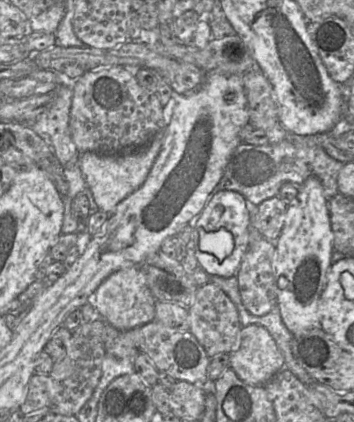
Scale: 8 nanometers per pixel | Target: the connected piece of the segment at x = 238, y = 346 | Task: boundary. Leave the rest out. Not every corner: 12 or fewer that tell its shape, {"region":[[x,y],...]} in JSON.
{"region":[[242,326],[230,368],[251,386],[265,386],[284,366],[266,328]]}

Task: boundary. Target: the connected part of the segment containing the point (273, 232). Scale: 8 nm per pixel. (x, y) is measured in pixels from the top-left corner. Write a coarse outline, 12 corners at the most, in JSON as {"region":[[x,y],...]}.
{"region":[[279,197],[247,203],[250,222],[268,240],[284,225]]}

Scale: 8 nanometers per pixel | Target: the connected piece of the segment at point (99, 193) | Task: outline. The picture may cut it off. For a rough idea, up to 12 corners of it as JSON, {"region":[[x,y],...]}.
{"region":[[164,128],[142,149],[79,154],[99,210],[116,206],[146,180]]}

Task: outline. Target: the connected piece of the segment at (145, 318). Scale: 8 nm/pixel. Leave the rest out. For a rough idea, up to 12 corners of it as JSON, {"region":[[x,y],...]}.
{"region":[[140,266],[112,273],[88,299],[118,330],[155,320]]}

